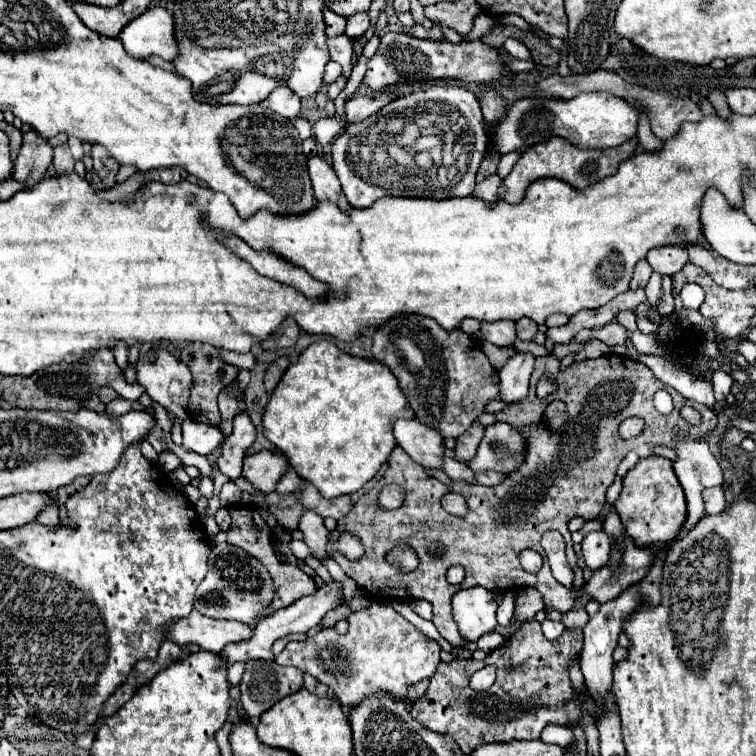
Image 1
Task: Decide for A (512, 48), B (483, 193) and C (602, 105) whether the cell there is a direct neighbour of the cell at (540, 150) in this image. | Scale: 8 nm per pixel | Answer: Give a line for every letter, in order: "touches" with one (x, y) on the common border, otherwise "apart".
A: apart
B: touches (499, 189)
C: touches (578, 146)

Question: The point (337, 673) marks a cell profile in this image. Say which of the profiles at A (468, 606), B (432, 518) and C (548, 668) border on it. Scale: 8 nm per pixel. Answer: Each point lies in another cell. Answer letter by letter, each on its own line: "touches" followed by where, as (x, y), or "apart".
A: apart
B: touches (381, 599)
C: touches (435, 670)

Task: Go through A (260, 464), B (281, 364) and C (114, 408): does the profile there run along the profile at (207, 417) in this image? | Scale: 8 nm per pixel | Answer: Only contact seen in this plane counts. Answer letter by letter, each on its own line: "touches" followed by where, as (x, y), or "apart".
A: apart
B: apart
C: apart

